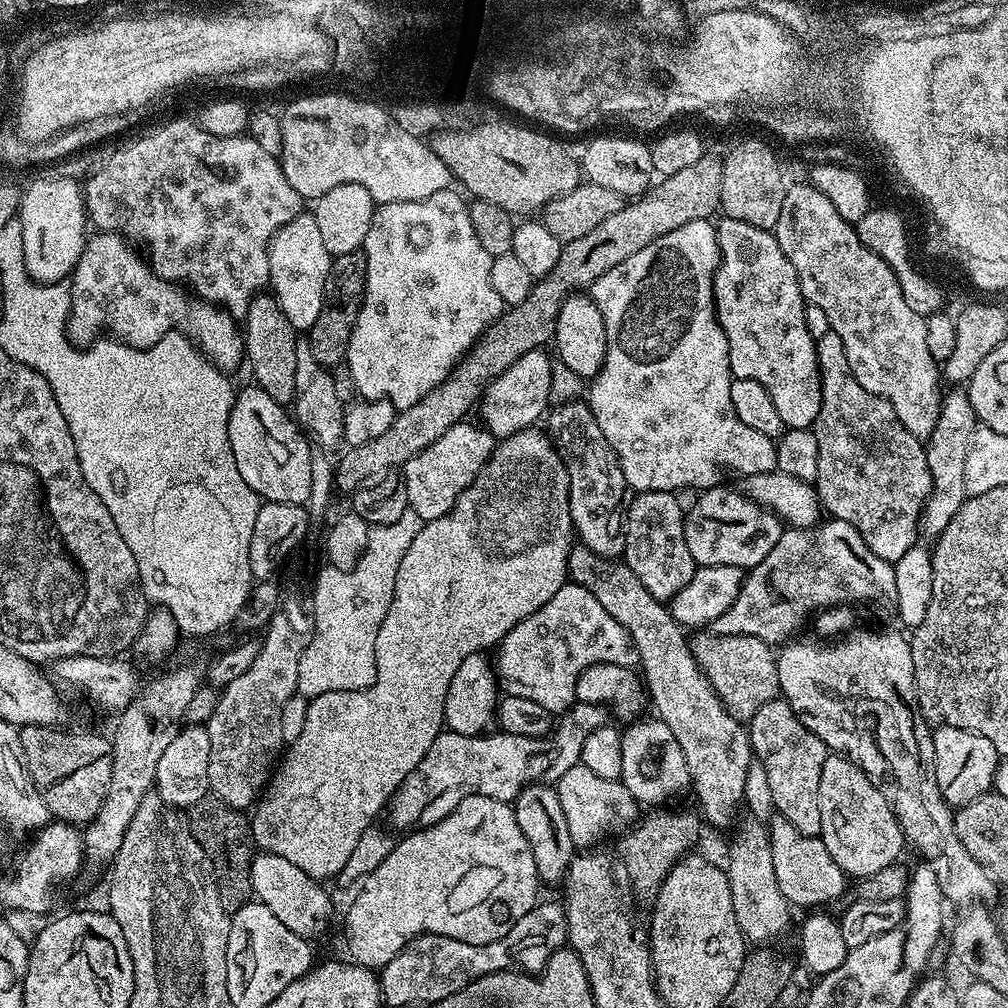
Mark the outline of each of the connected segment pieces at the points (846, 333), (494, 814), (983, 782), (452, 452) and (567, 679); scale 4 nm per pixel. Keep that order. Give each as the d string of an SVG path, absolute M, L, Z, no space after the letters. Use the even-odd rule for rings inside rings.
M810 182L788 184L774 235L778 246L782 246L782 254L790 258L790 266L794 266L798 274L805 301L819 306L826 313L829 329L838 334L838 338L842 338L848 371L852 373L858 386L890 402L890 406L894 406L894 414L898 414L898 422L902 422L902 426L906 426L906 430L910 430L914 438L927 441L940 413L942 372L926 346L925 317L914 314L914 310L910 310L910 305L906 303L906 298L902 298L902 288L898 286L894 270L890 270L882 257L874 254L874 250L870 250L860 241L855 227L846 222L846 218L842 218L842 214L834 210L830 200Z
M471 796L458 802L458 806L454 806L454 810L446 814L446 818L430 825L429 828L411 831L407 836L409 837L406 840L397 839L393 843L390 854L386 854L386 859L369 876L364 877L359 885L360 893L353 898L352 905L349 906L348 913L344 916L344 940L348 943L349 952L347 955L364 968L373 970L384 968L390 962L390 958L400 953L415 936L423 936L425 932L435 936L458 938L458 942L470 942L471 944L498 942L498 938L510 934L510 926L514 926L514 922L518 922L522 914L529 912L538 903L539 896L536 895L542 891L540 875L534 866L534 854L530 854L530 842L526 842L526 834L522 834L518 826L516 809L511 803L485 796Z
M937 727L933 731L934 740L934 779L940 796L951 806L969 804L974 798L989 791L996 779L996 767L1001 756L994 750L994 742L990 738L982 738L982 734L962 730L961 728Z
M461 422L450 426L436 442L430 442L426 450L414 454L402 465L402 479L408 495L411 511L420 515L421 521L442 518L455 506L456 500L474 482L496 449L498 440L479 423Z
M571 582L564 584L546 606L510 629L494 655L499 687L507 695L538 702L550 714L564 714L571 709L582 670L595 664L632 666L638 660L636 648L623 626L602 610L602 602L590 590Z

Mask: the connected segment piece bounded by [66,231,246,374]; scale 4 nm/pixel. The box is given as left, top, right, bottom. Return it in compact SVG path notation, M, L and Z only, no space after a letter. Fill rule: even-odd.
M97 231L89 235L86 247L82 250L76 269L70 277L72 305L66 331L73 345L87 346L101 334L107 334L132 348L149 348L154 342L161 340L165 333L175 330L188 337L220 372L232 374L239 364L243 365L246 360L244 338L232 315L223 307L193 298L181 285L160 279L152 271L147 259L135 250L137 251L129 241L116 232Z

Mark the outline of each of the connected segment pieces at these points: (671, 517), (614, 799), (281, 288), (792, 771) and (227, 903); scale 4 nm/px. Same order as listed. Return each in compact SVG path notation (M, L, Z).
M638 492L631 497L624 518L624 563L638 574L638 582L654 594L656 600L671 602L674 594L690 582L697 570L690 558L684 533L685 509L680 509L676 492Z
M575 764L554 785L558 794L558 802L562 802L562 814L566 814L566 826L570 830L570 838L577 849L588 850L603 838L607 832L623 833L636 824L641 815L641 805L626 790L626 786L619 780L598 778L594 770L584 764Z
M308 210L301 211L300 215L286 222L286 226L278 229L269 242L270 292L276 297L276 305L282 314L286 314L292 328L308 330L322 314L325 306L324 287L333 259L326 250L326 242L322 242L322 233L318 230L315 215Z
M777 698L766 702L766 706L758 709L758 714L747 725L748 736L752 739L752 750L757 761L764 764L767 781L770 782L773 794L773 806L779 815L794 826L804 835L819 837L822 830L822 813L818 810L818 782L822 782L822 766L830 755L830 748L824 745L820 736L815 736L806 725L803 724L801 713L797 712L791 703L784 698Z
M205 798L187 809L186 823L198 846L202 846L205 861L218 881L216 889L220 895L222 910L229 914L242 910L242 906L253 899L250 866L254 845L249 817L241 809L231 808L226 802Z

